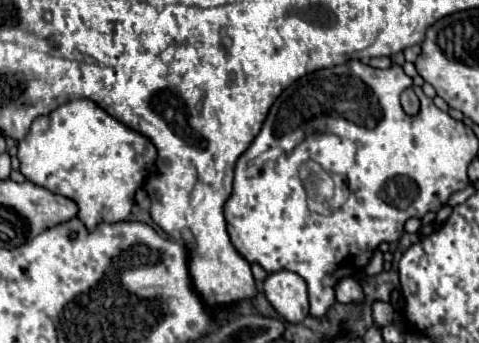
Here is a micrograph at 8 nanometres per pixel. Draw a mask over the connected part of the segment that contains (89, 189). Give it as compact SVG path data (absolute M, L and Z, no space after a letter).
M78 99L34 121L30 133L18 143L22 175L38 187L64 195L78 203L80 221L86 229L98 223L124 221L134 205L134 191L152 173L154 145L110 117L94 101Z

